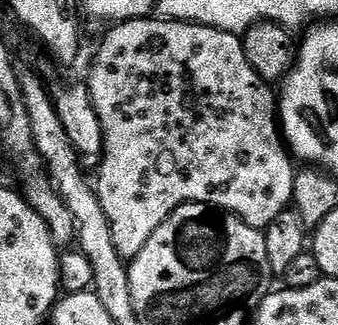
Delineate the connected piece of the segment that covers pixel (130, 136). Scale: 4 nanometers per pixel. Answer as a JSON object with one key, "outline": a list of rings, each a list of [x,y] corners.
{"outline":[[[130,18],[127,22],[117,22],[110,27],[111,30],[99,42],[99,47],[95,50],[95,59],[91,62],[91,71],[87,74],[85,85],[87,93],[91,95],[93,100],[93,108],[97,108],[97,116],[101,120],[101,132],[103,133],[103,153],[101,155],[101,163],[103,167],[99,170],[99,182],[94,183],[95,192],[101,200],[101,208],[105,208],[105,216],[109,220],[109,228],[113,232],[113,244],[116,250],[124,260],[130,260],[137,256],[137,252],[141,252],[141,248],[145,248],[145,244],[149,240],[149,236],[153,236],[153,232],[157,232],[157,228],[161,228],[161,224],[165,224],[165,220],[179,206],[184,206],[186,202],[206,202],[208,206],[215,206],[219,210],[227,210],[230,214],[235,214],[241,220],[245,220],[245,224],[249,224],[253,228],[266,231],[268,226],[274,224],[277,216],[281,216],[281,212],[287,210],[291,205],[291,197],[293,196],[293,180],[297,173],[297,162],[287,149],[287,143],[281,133],[279,119],[277,117],[277,94],[270,85],[264,84],[261,76],[257,76],[257,72],[253,72],[253,64],[249,64],[249,60],[245,60],[245,48],[243,47],[243,39],[240,35],[230,34],[224,30],[218,30],[212,26],[202,26],[196,22],[177,22],[174,18]]]}

